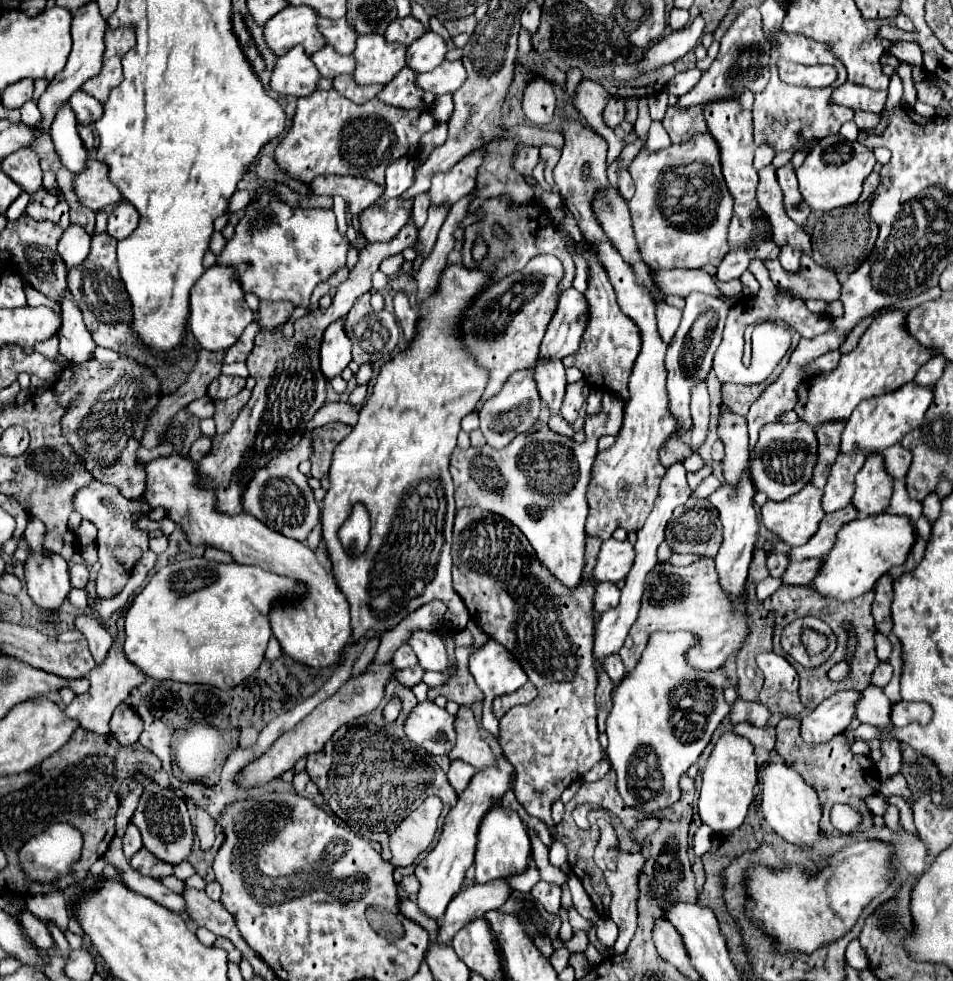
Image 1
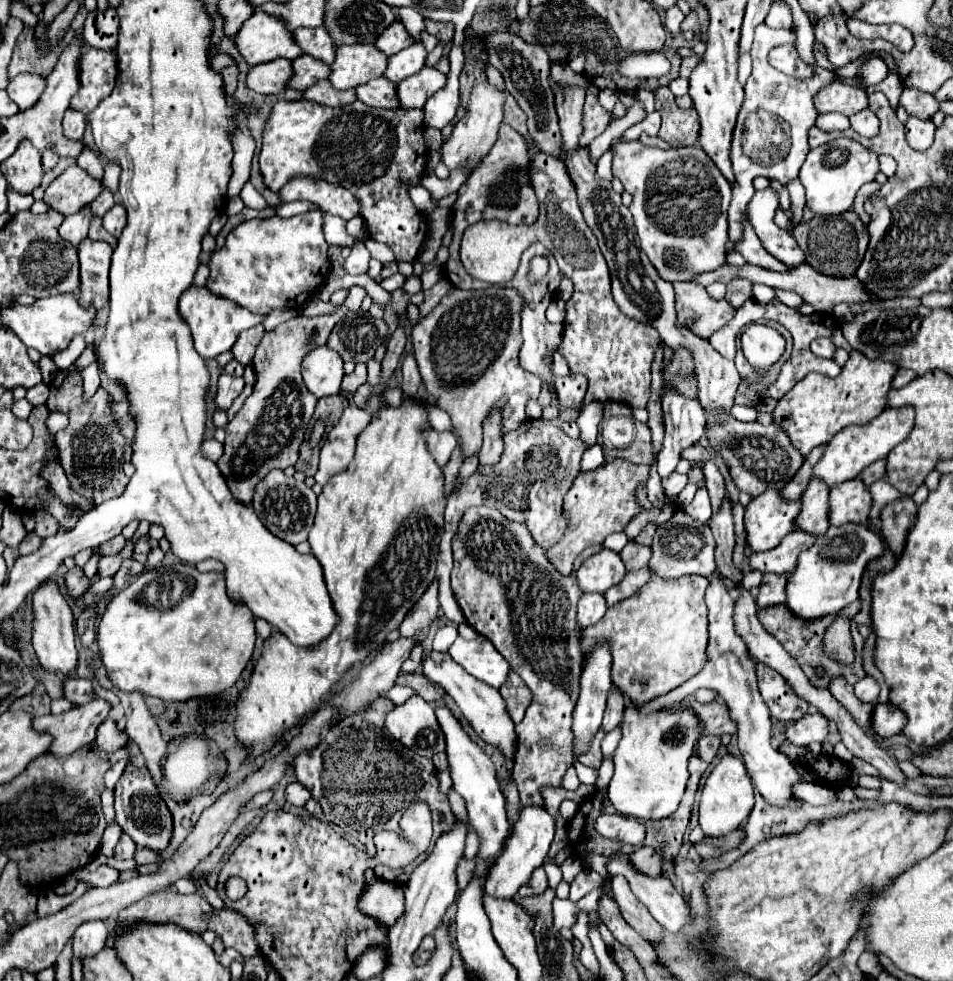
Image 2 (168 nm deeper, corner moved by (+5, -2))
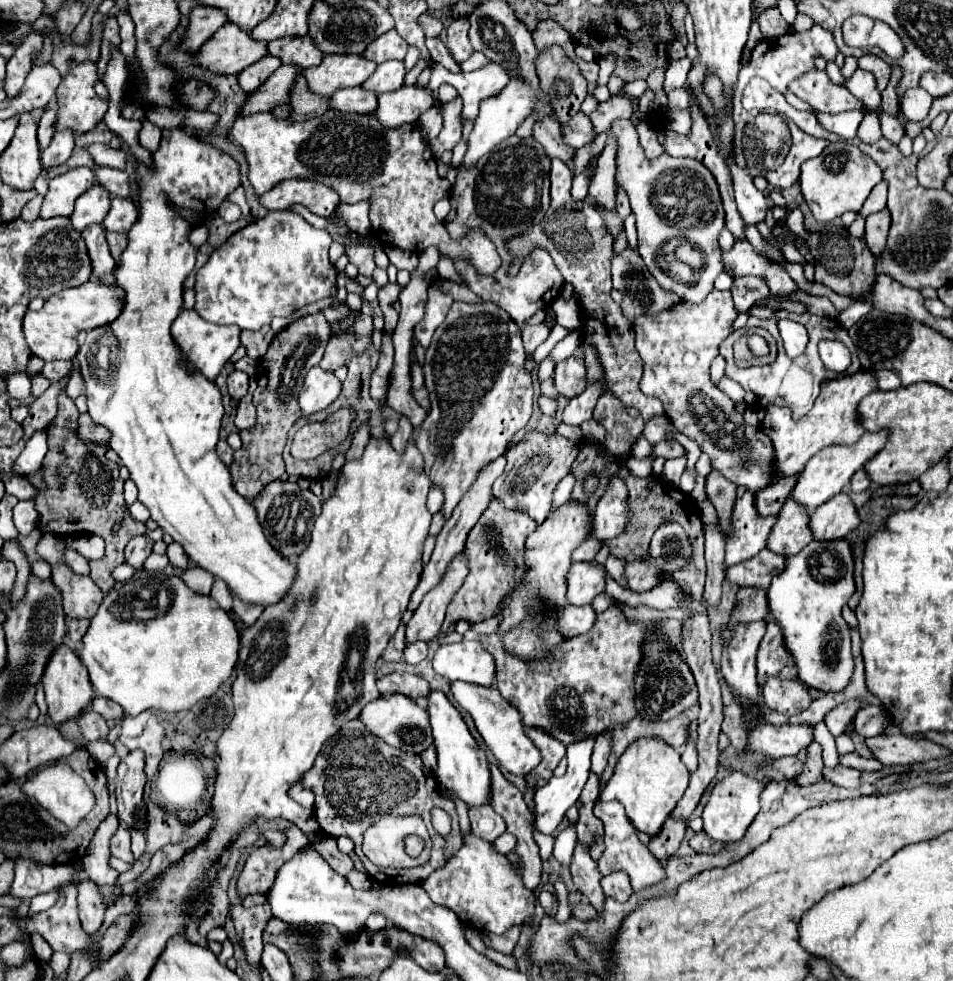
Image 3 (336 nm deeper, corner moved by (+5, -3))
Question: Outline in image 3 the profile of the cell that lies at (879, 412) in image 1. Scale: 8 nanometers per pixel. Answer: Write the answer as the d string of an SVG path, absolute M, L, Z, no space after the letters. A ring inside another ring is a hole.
M884 428L880 432L866 432L854 446L826 446L822 448L804 468L804 472L798 478L798 484L792 492L792 498L802 504L806 508L808 514L812 514L820 504L824 504L826 500L830 500L832 496L836 496L838 492L842 492L848 484L850 478L854 476L854 472L858 472L870 458L874 458L882 446L886 446L890 436L890 430Z

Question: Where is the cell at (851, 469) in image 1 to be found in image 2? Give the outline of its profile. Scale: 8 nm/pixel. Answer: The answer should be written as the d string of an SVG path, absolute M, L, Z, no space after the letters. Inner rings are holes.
M812 479L800 497L802 509L794 519L794 529L806 531L814 537L822 537L830 527L830 523L826 521L826 497L826 489L822 489L822 485Z

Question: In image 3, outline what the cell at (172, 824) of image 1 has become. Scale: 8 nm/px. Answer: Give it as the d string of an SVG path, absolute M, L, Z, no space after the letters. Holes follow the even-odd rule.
M140 750L130 752L126 758L122 758L118 766L118 780L116 780L116 800L118 800L118 818L120 822L128 824L128 808L140 808L140 820L132 824L130 828L144 830L146 828L146 806L144 806L144 754Z

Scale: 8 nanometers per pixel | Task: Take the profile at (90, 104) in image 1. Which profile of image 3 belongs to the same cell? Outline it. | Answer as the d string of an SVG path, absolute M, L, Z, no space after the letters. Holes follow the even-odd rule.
M70 130L56 132L52 144L46 150L42 150L42 166L44 166L44 170L54 168L58 164L64 164L70 158L72 150L74 150L74 134L70 134Z

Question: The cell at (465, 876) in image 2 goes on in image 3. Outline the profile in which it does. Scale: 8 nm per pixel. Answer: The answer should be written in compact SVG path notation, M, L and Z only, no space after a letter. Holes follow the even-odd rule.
M474 834L464 836L464 846L448 860L444 868L432 872L422 886L434 904L448 906L458 914L462 924L474 926L480 932L486 930L504 934L510 926L526 926L534 922L534 892L524 888L504 854L494 852L490 842L480 840Z

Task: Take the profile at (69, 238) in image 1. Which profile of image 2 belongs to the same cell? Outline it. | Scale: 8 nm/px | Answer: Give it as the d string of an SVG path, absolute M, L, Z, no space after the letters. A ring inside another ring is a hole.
M90 205L82 207L80 211L76 211L74 215L64 217L64 223L60 225L60 237L70 241L72 245L78 245L78 241L82 241L84 237L88 237L88 227L92 221L92 211Z

